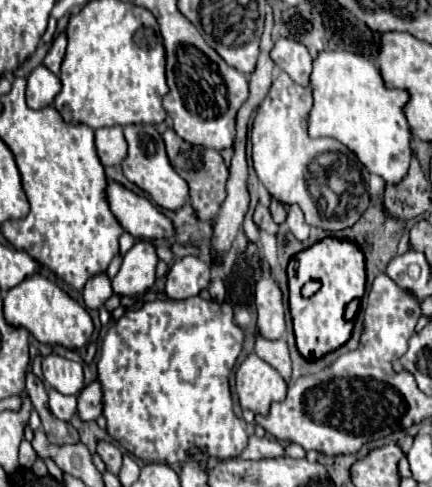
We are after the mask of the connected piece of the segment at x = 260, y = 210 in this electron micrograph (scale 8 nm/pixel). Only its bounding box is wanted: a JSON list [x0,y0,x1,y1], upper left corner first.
[253,202,279,236]

